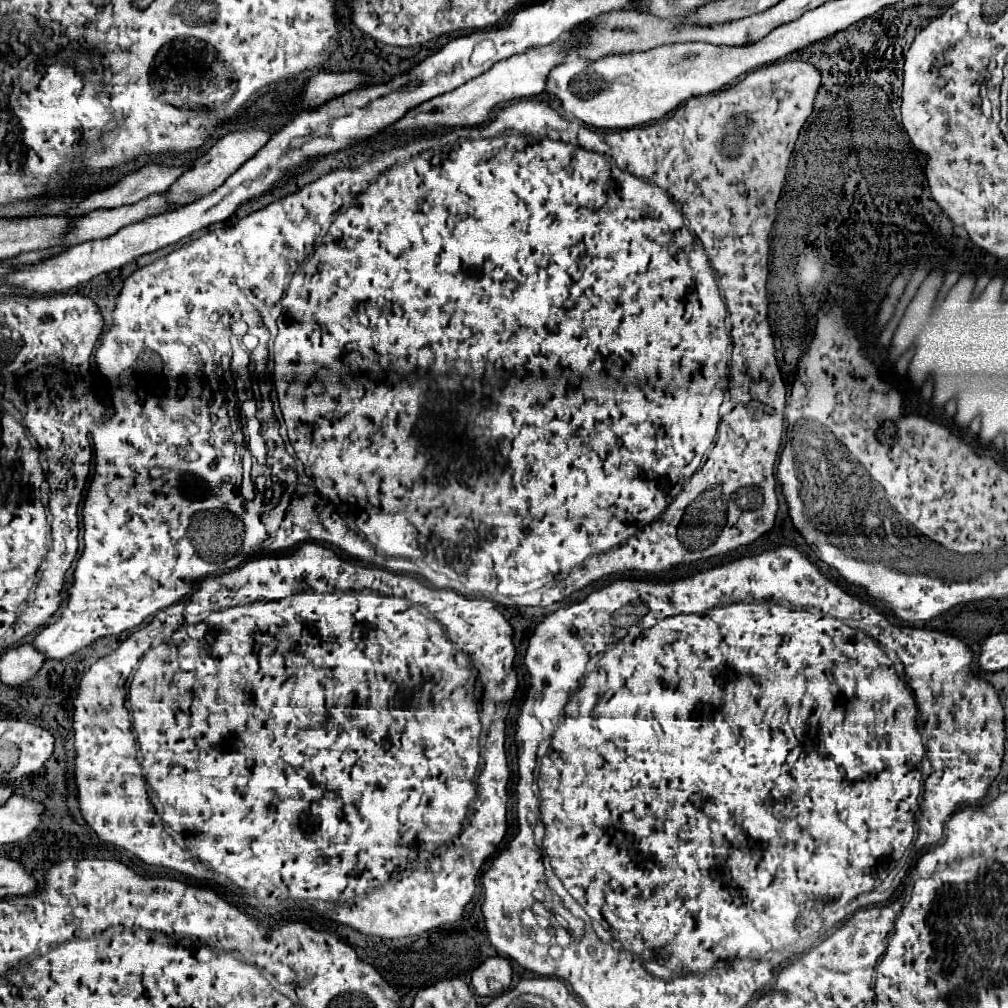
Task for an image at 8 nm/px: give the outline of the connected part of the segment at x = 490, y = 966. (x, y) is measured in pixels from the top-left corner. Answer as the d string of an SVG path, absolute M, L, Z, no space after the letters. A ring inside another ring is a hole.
M488 957L472 971L472 987L478 995L502 995L512 981L510 961L504 957Z

